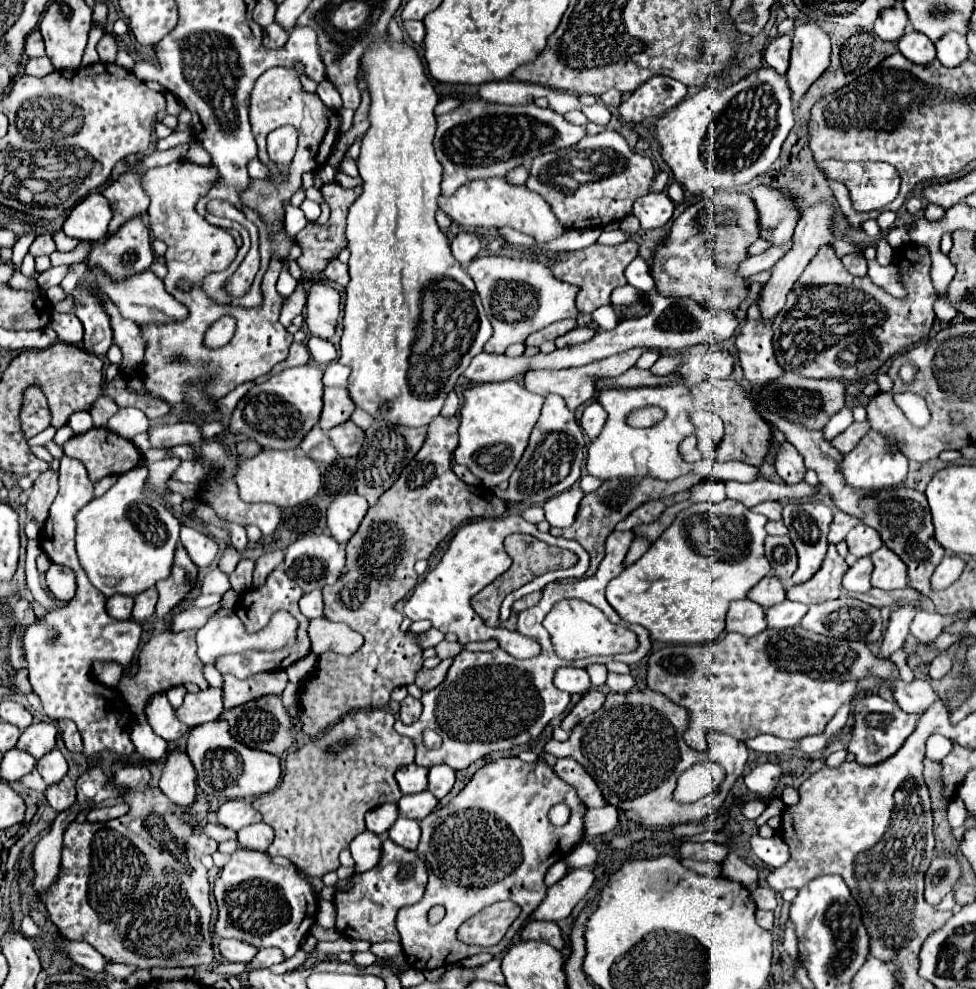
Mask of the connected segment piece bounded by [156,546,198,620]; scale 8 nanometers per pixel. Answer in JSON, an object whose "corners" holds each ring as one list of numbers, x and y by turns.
{"corners":[[184,546,176,548,174,556,174,574,162,582,158,582,158,604,156,604,156,616,158,620,164,620,172,608,176,608,196,586,198,580,198,566,190,560]]}

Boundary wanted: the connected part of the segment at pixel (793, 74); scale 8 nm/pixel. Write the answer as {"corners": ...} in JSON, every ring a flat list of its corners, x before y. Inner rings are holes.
{"corners":[[814,22,796,26,790,68,786,72,786,82,792,92,794,106,800,104,808,88,824,74,828,64,830,64,828,34]]}

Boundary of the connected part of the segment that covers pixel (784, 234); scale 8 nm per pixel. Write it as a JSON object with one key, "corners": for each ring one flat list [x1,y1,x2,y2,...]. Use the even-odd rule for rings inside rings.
{"corners":[[756,186,752,190,752,198,758,210,758,226,762,238,770,240,772,244,788,242,800,218,796,202,766,186]]}

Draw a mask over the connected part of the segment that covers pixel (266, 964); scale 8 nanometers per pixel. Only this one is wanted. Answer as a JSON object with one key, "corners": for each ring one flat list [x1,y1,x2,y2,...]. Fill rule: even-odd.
{"corners":[[262,948,262,950,258,950,258,954,252,958,250,966,252,966,252,968,270,968,272,964,278,964,278,962,284,962,280,950]]}

